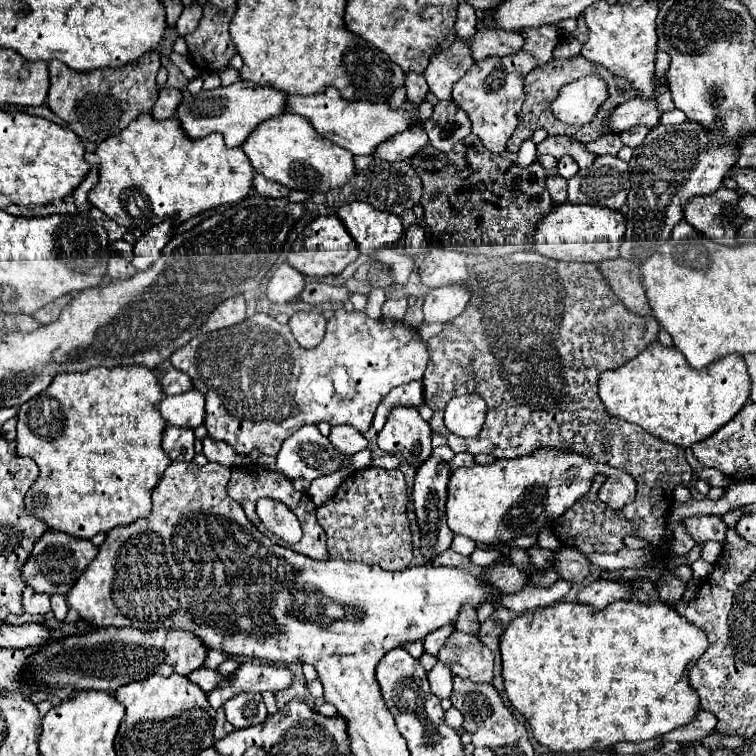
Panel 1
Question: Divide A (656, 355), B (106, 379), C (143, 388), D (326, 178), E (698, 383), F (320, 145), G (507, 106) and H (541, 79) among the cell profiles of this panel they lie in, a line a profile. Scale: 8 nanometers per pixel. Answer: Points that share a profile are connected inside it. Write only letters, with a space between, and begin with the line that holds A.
A E
B C
D F
G
H

